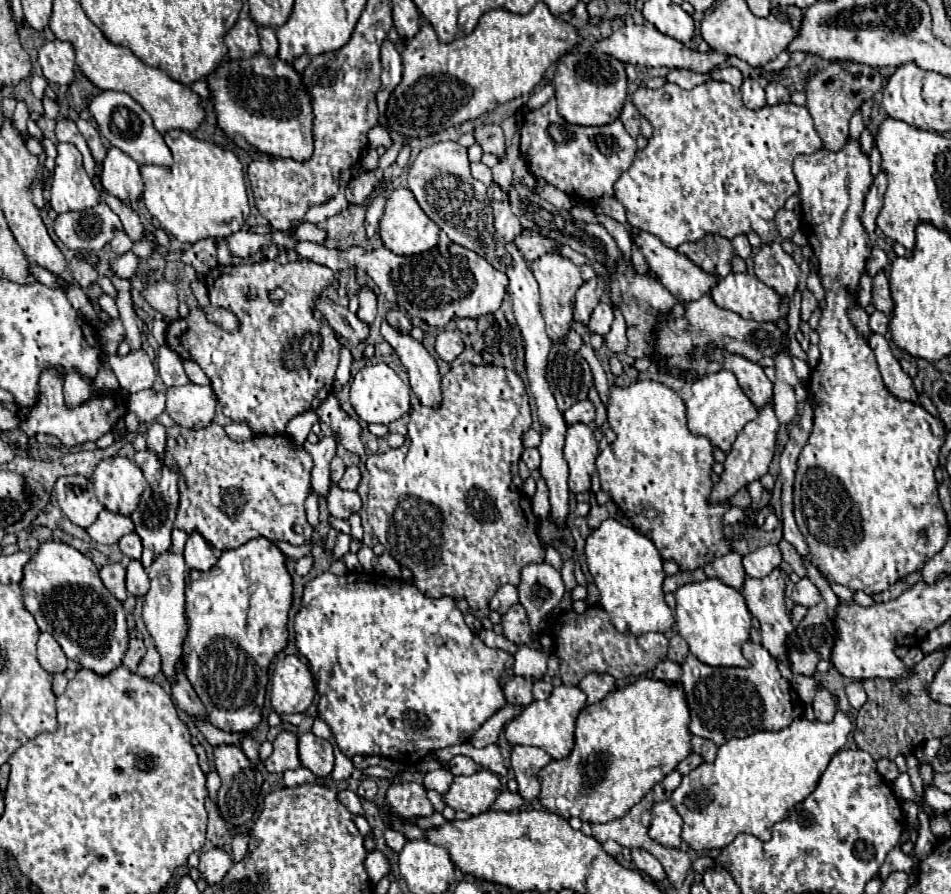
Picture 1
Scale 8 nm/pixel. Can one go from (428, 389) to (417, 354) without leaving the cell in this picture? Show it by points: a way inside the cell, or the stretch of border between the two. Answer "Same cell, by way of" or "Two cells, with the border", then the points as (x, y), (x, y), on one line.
Same cell, by way of (425, 372)

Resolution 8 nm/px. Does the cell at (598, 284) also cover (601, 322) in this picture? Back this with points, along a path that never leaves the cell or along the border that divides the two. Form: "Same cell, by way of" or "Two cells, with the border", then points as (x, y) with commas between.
Two cells, with the border (587, 328), (589, 321), (591, 320), (591, 315), (594, 311), (594, 308), (597, 307), (597, 305), (604, 300)

